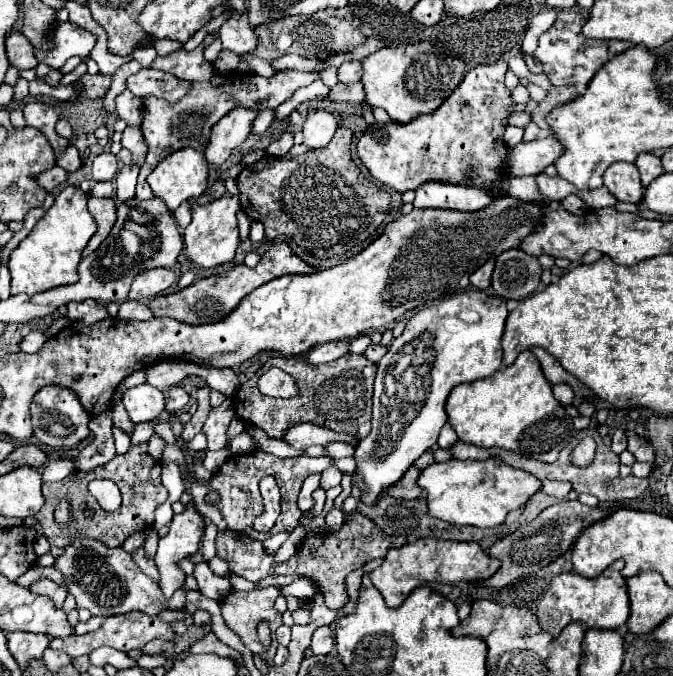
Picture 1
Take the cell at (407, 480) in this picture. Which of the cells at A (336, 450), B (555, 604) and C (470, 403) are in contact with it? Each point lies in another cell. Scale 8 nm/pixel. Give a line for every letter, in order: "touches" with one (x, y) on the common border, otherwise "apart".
A: apart
B: apart
C: apart

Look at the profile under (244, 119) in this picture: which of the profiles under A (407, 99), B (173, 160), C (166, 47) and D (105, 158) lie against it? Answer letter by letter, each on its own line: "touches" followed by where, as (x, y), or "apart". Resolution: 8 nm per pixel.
A: apart
B: touches (205, 159)
C: apart
D: apart

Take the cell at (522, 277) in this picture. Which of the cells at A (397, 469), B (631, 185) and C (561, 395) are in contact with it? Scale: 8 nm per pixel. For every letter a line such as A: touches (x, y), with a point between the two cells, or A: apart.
A: touches (500, 297)
B: apart
C: apart

